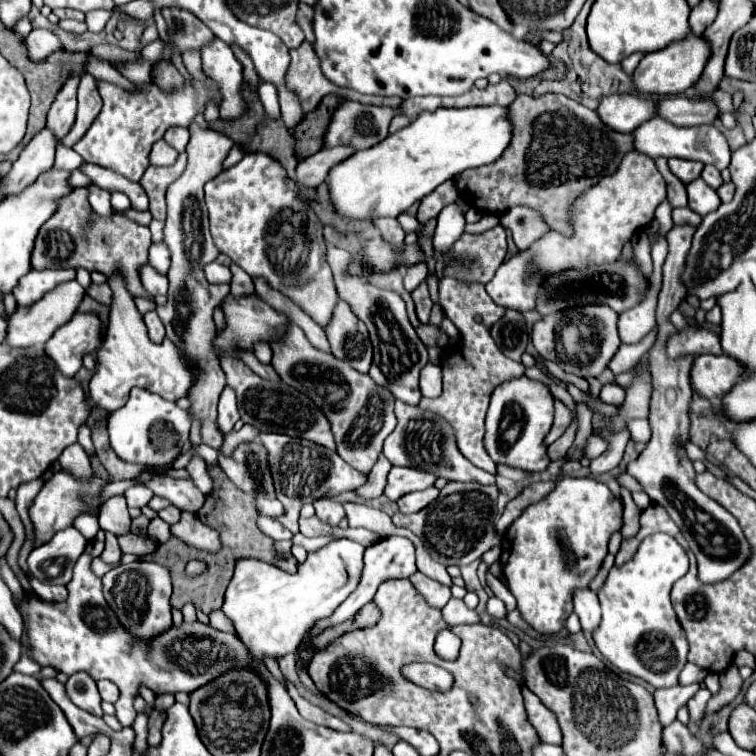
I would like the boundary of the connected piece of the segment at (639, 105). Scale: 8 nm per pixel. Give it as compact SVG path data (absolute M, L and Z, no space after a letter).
M612 94L600 100L596 108L600 120L616 132L628 134L642 122L654 118L654 100L646 100L636 94Z

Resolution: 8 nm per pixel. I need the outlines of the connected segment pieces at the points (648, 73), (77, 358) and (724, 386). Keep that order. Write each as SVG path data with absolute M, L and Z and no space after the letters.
M688 38L682 42L672 42L672 46L666 46L666 50L646 54L638 68L632 74L632 82L638 92L642 94L680 94L688 90L702 74L704 62L710 56L710 46L702 42L702 38Z
M76 312L44 344L44 352L60 366L64 376L74 376L82 366L82 356L100 346L100 320L96 314Z
M726 354L696 356L690 370L692 390L710 402L716 402L742 378L742 374L744 370L740 370L740 364Z

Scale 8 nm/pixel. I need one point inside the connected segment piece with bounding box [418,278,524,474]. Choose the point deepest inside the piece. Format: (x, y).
(471, 371)

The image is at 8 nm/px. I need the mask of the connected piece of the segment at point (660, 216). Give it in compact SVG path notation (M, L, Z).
M666 200L656 208L656 220L658 220L658 226L660 226L660 230L658 230L660 236L666 236L674 226L670 212L672 212L672 208L670 208L670 204Z

